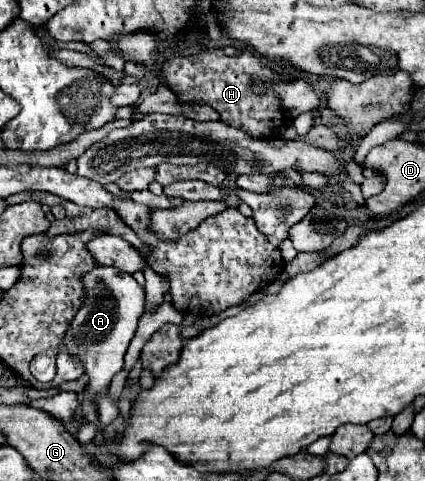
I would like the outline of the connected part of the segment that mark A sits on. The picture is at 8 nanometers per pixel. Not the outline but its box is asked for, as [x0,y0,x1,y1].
[59,266,145,410]

